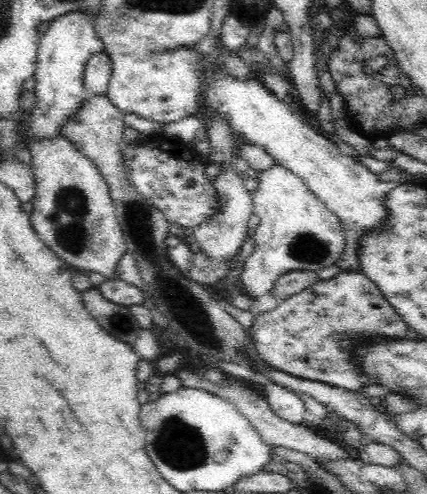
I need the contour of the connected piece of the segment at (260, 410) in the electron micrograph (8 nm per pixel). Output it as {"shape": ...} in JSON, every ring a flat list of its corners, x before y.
{"shape":[[181,368,176,369,175,373,180,377,180,382,182,386,186,388,200,388,202,390,207,390,228,402,231,402,252,424,252,427,256,428,258,435,264,440,264,443,272,446,283,446,287,449,292,449,301,453,307,454,308,457,314,458,317,460,322,460,323,462,330,462,330,460,350,460,352,458,352,453,347,448,344,448,343,443,332,441,326,436,320,434,318,428,307,425,303,426,302,424,292,424,282,417,274,414,268,401,264,396,256,394,250,388,246,386,238,385,238,383,231,383,227,381,226,386,222,386,220,383,215,383,208,381,206,377,202,377,200,373,196,371]]}

